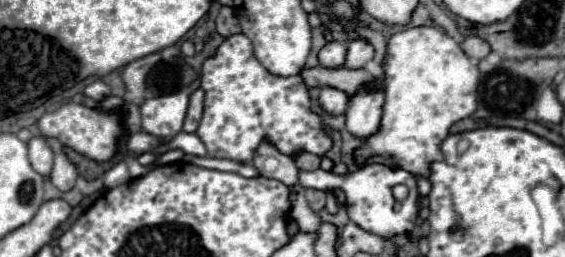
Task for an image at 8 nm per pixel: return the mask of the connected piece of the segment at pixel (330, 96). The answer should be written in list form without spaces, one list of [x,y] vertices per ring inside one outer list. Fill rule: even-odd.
[[[325,86],[325,88],[321,88],[319,102],[321,102],[321,108],[323,108],[325,112],[337,116],[337,114],[343,114],[343,112],[345,112],[347,102],[349,102],[349,96],[347,96],[343,90]]]

